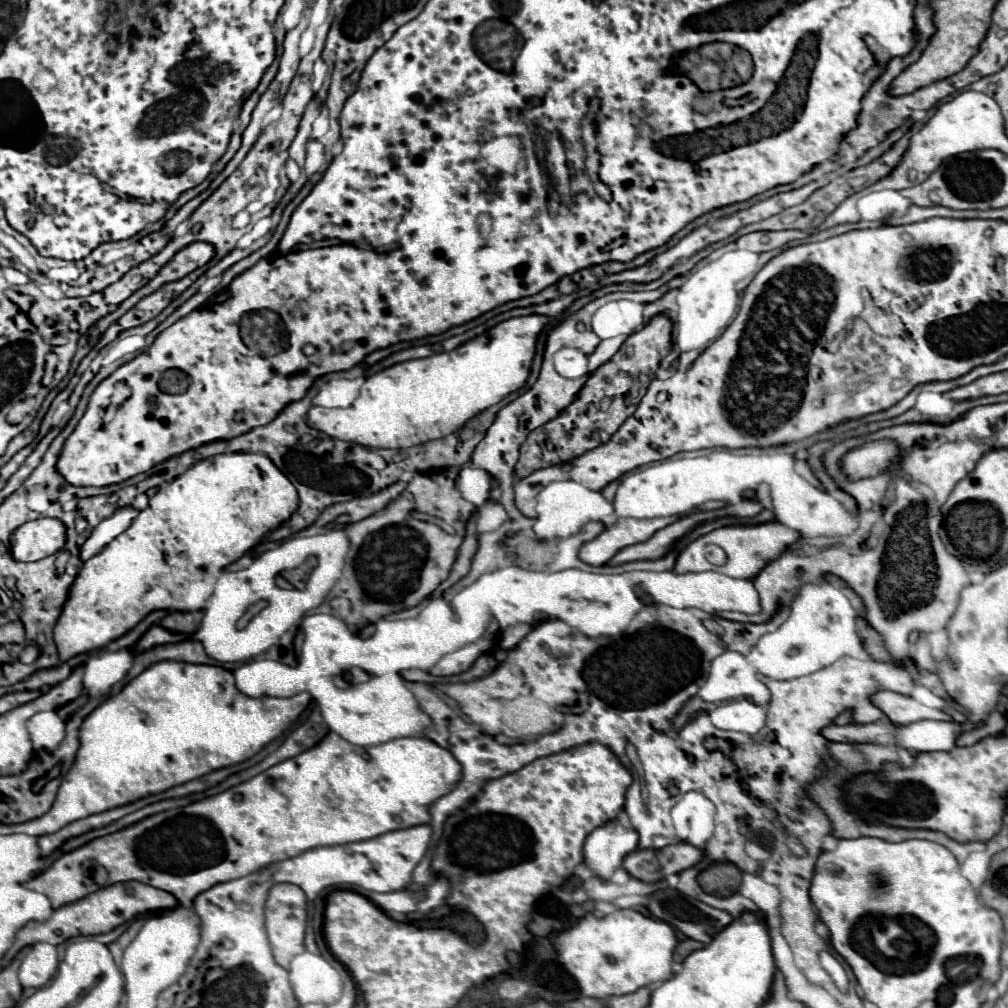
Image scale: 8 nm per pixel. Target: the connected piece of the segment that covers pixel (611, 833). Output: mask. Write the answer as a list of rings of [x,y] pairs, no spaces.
[[[608,821],[594,829],[584,843],[584,865],[600,879],[608,881],[612,873],[622,867],[628,853],[638,847],[638,833],[624,827],[620,821]]]

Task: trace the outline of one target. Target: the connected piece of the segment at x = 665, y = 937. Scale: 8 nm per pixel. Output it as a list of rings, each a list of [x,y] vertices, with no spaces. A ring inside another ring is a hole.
[[[618,909],[602,919],[588,913],[572,929],[562,931],[554,939],[556,953],[566,971],[578,981],[582,995],[596,999],[634,993],[640,987],[670,979],[676,943],[678,939],[672,925],[634,909]],[[610,959],[614,959],[614,963]]]

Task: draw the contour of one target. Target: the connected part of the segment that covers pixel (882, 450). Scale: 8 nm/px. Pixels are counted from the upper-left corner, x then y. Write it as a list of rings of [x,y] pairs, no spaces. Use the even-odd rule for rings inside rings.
[[[876,441],[866,443],[862,447],[856,447],[848,451],[842,459],[842,469],[850,479],[862,479],[862,477],[874,477],[886,467],[890,467],[890,461],[898,455],[898,449],[892,441]]]

